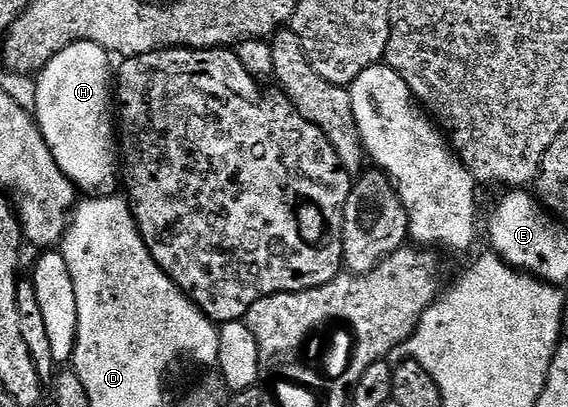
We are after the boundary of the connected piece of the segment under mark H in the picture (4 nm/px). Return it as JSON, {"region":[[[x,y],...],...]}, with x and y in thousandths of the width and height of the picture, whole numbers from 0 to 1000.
{"region":[[[136,103],[134,108],[123,108],[114,113],[114,123],[107,123],[99,133],[93,145],[77,162],[74,177],[67,179],[65,194],[69,197],[62,206],[62,265],[58,263],[58,283],[62,295],[69,307],[69,317],[77,334],[85,359],[92,369],[93,388],[99,391],[100,408],[106,418],[125,442],[127,452],[134,464],[144,467],[148,462],[148,474],[167,477],[181,462],[187,452],[195,452],[211,430],[213,413],[206,396],[211,391],[213,373],[206,361],[206,314],[199,302],[199,157],[195,167],[197,140],[192,130],[181,120],[178,113],[171,113],[164,103]]]}

